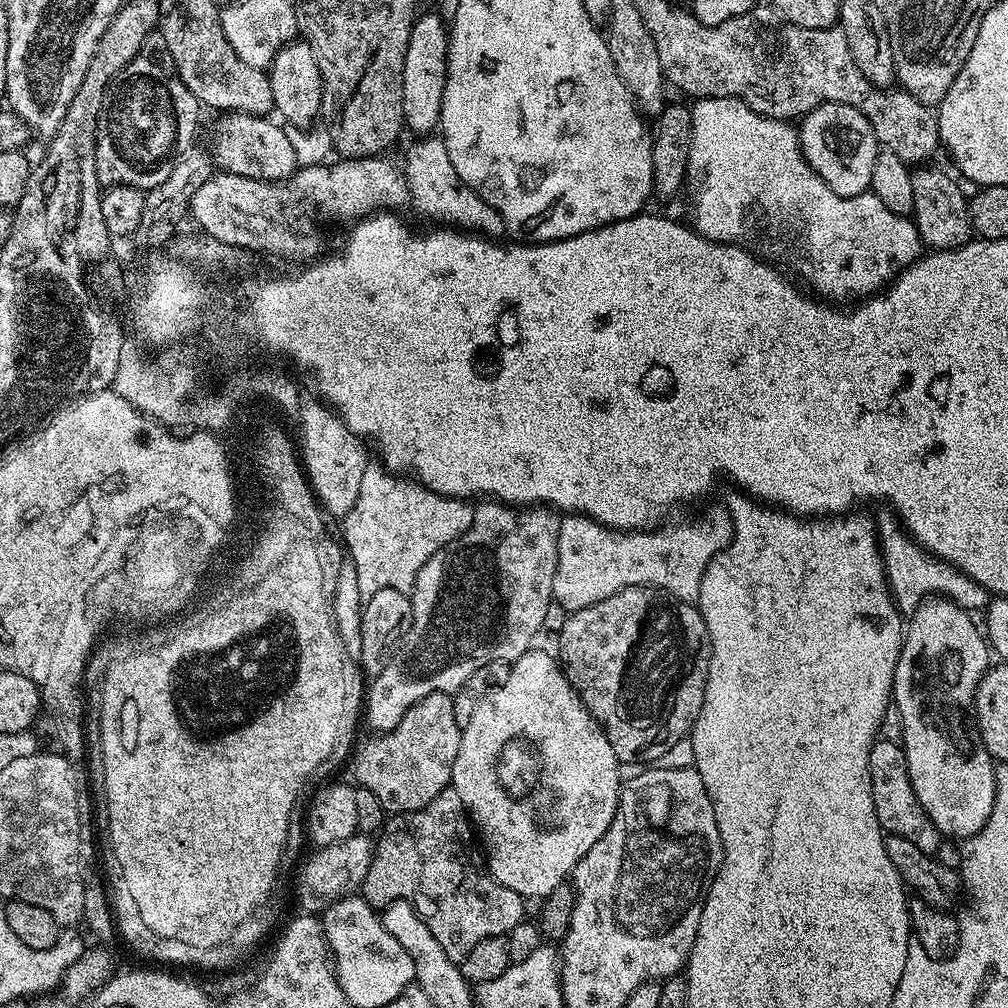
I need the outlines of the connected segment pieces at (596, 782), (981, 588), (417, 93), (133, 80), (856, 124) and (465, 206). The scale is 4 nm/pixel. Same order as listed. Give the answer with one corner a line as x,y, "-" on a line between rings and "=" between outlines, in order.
529,650
522,653
517,660
511,661
509,668
512,669
509,672
507,670
502,686
492,689
491,692
487,692
486,695
475,701
476,709
469,714
468,721
465,719
462,724
458,758
454,758
454,770
450,785
458,794
458,798
462,798
464,809
468,811
482,840
482,835
484,835
485,844
483,840
482,848
486,853
486,867
492,879
525,898
548,896
569,879
570,873
580,861
580,857
586,854
586,850
590,850
590,846
594,846
594,842
598,842
598,838
602,838
602,834
606,834
616,813
622,787
621,761
617,760
606,734
600,729
600,723
588,713
586,706
580,700
580,695
576,693
572,683
564,677
564,669
561,668
559,659
553,653
551,656
548,652
536,651
=
903,531
879,533
880,551
884,558
884,577
888,580
888,588
892,592
892,599
901,613
911,614
916,608
924,603
926,598
935,597
939,594
945,600
954,600
960,608
973,614
980,614
988,607
990,599
989,589
976,580
970,580
958,568
944,562
941,563
931,552
925,550
917,541
909,538
=
433,10
413,23
410,42
406,46
406,62
402,66
402,94
404,95
404,122
407,131
428,134
439,125
444,83
448,73
448,33
446,20
=
163,35
149,36
136,57
112,81
104,98
96,139
96,173
101,185
129,184
145,190
158,187
166,178
170,178
170,170
186,147
184,136
195,134
200,112
202,113
200,101
194,98
194,94
176,74
176,67
=
820,104
814,111
808,113
799,121
800,149
804,151
804,157
808,159
808,165
823,178
826,186
845,198
856,198
860,192
869,187
872,174
872,163
876,160
878,141
870,122
858,110
854,110
848,104
=
426,136
417,140
420,141
409,150
404,164
402,163
402,171
413,206
415,204
424,215
438,218
440,220
437,221
447,225
490,238
501,237
507,231
501,214
458,178
444,140
438,136

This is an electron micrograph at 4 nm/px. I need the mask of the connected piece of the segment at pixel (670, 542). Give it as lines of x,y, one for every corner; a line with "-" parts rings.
720,508
710,509
693,524
676,524
669,532
622,532
619,528
607,528
591,516
565,515
558,534
553,601
561,604
565,613
571,614
594,602
602,602
602,598
610,598
610,594
618,590
639,584
660,588
677,600
699,601
706,566
731,542
734,535
731,515

